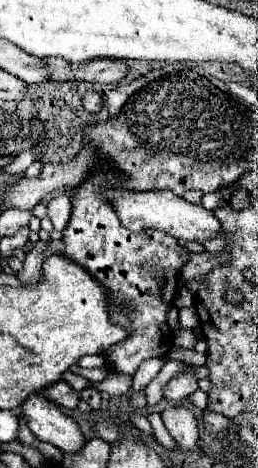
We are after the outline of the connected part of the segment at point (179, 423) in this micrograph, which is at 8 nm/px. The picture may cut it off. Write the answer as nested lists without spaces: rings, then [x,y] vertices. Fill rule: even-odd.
[[[169,405],[161,411],[161,417],[167,431],[177,441],[177,445],[185,449],[193,449],[197,445],[197,439],[199,439],[197,419],[193,417],[189,409],[179,407],[179,405]]]

